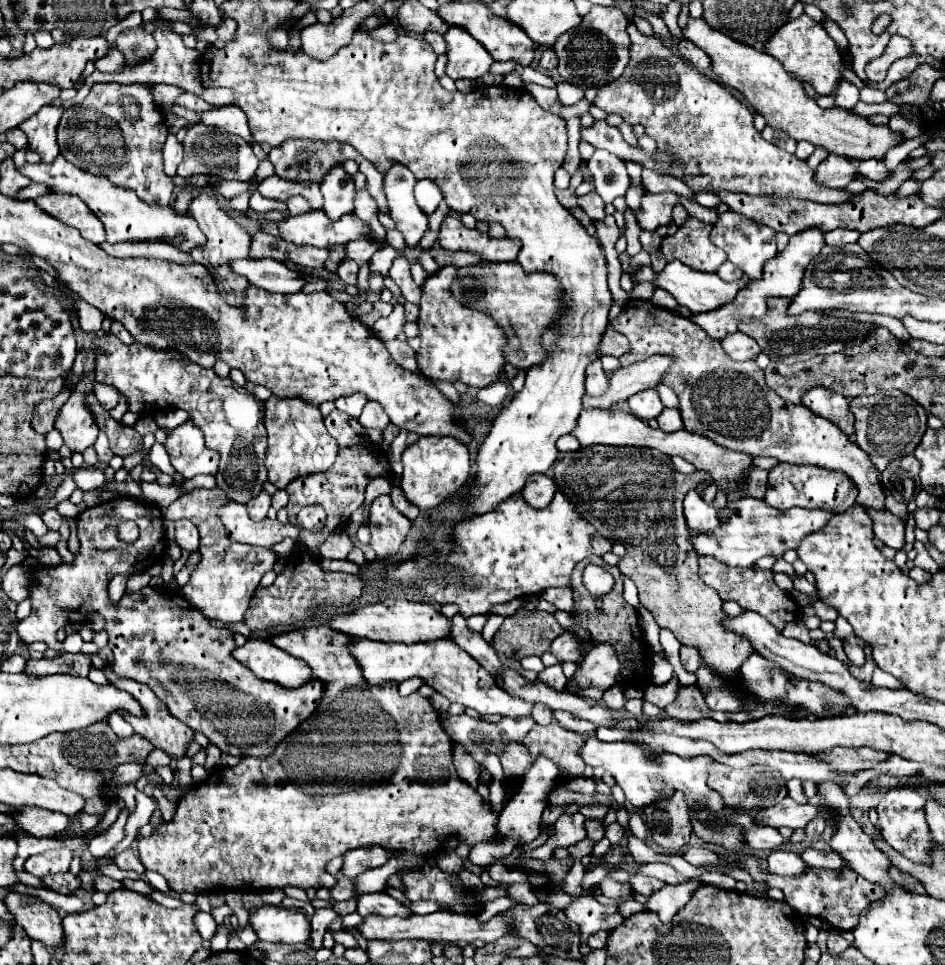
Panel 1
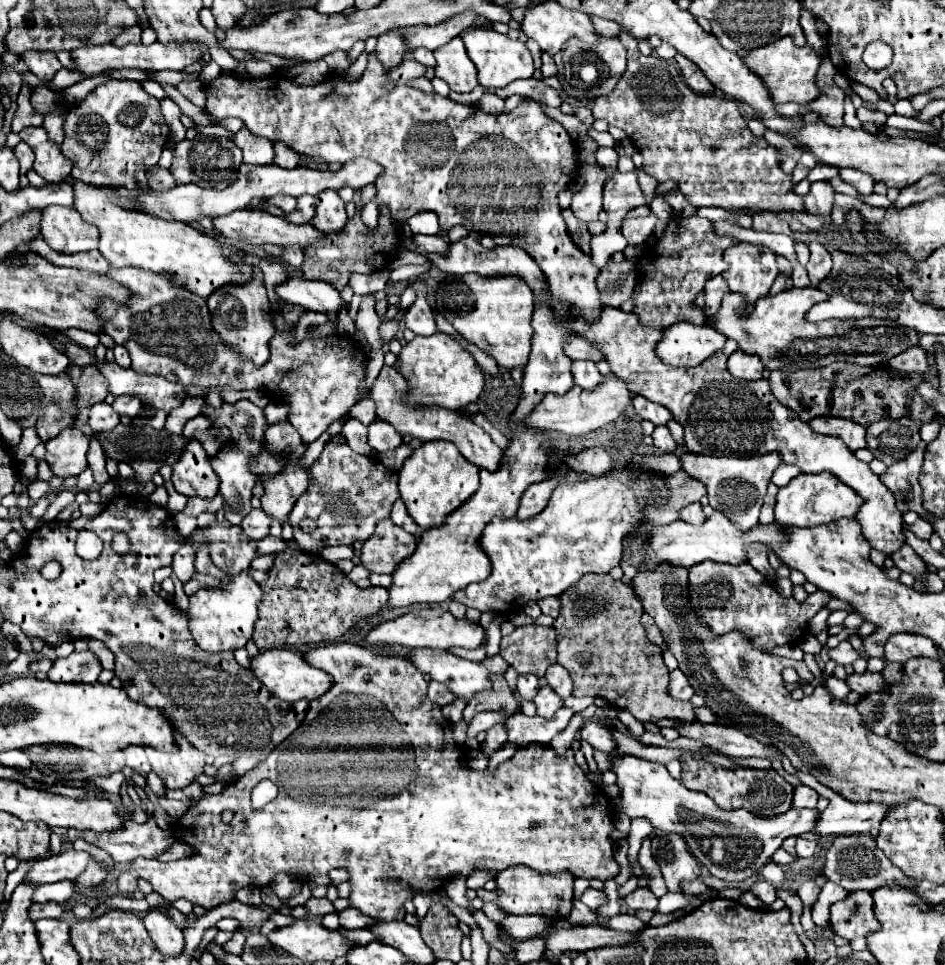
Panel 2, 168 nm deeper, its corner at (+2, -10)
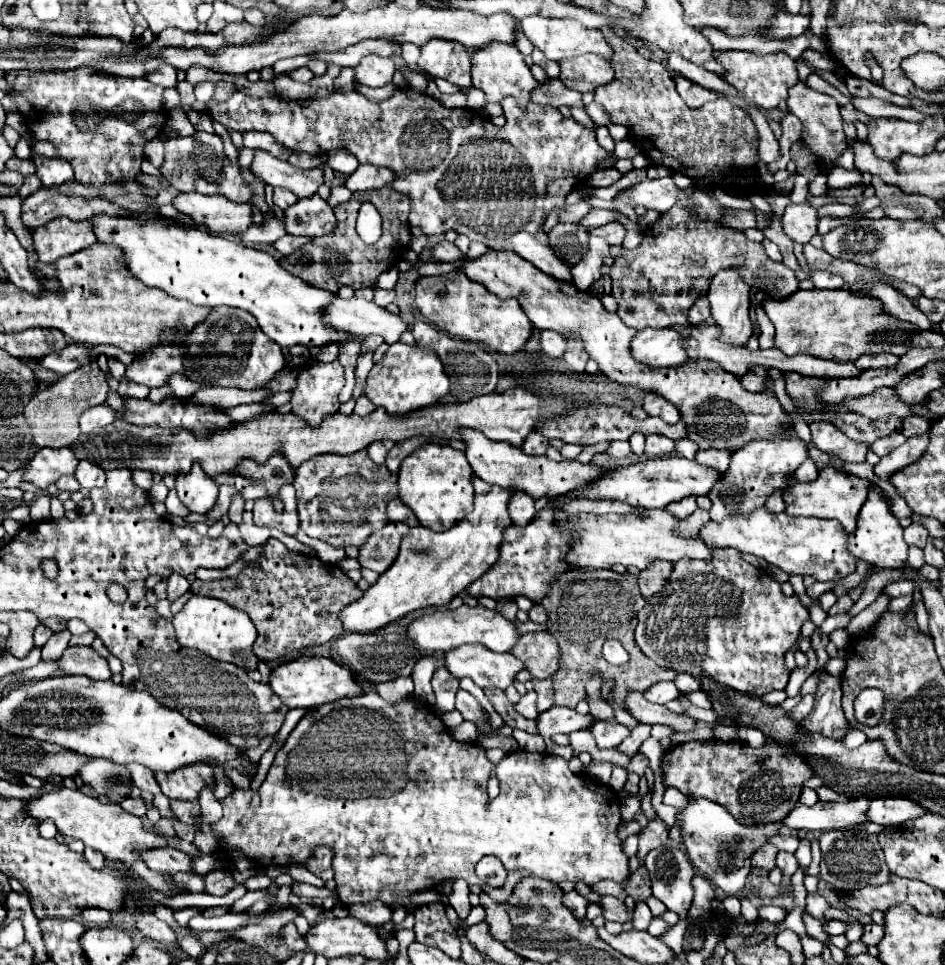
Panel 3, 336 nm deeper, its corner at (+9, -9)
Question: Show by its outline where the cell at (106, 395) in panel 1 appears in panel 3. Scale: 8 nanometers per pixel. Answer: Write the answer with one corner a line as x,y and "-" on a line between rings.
100,404
100,406
84,410
84,414
80,416
80,430
84,434
90,434
98,428
104,428
104,426
112,424
114,420
116,420
116,412
112,408
108,408
106,404

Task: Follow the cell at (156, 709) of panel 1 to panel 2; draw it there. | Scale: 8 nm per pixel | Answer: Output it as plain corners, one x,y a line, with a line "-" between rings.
183,735
179,737
179,751
155,751
153,747
145,747
145,753
153,771
169,789
183,789
191,785
205,767
203,753
195,749

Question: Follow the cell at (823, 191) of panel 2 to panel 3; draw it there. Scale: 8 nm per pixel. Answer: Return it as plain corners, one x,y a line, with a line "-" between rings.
808,202
800,206
790,204
782,216
784,234
798,244
810,242
810,238
816,234
816,224
818,224
816,208
812,208

